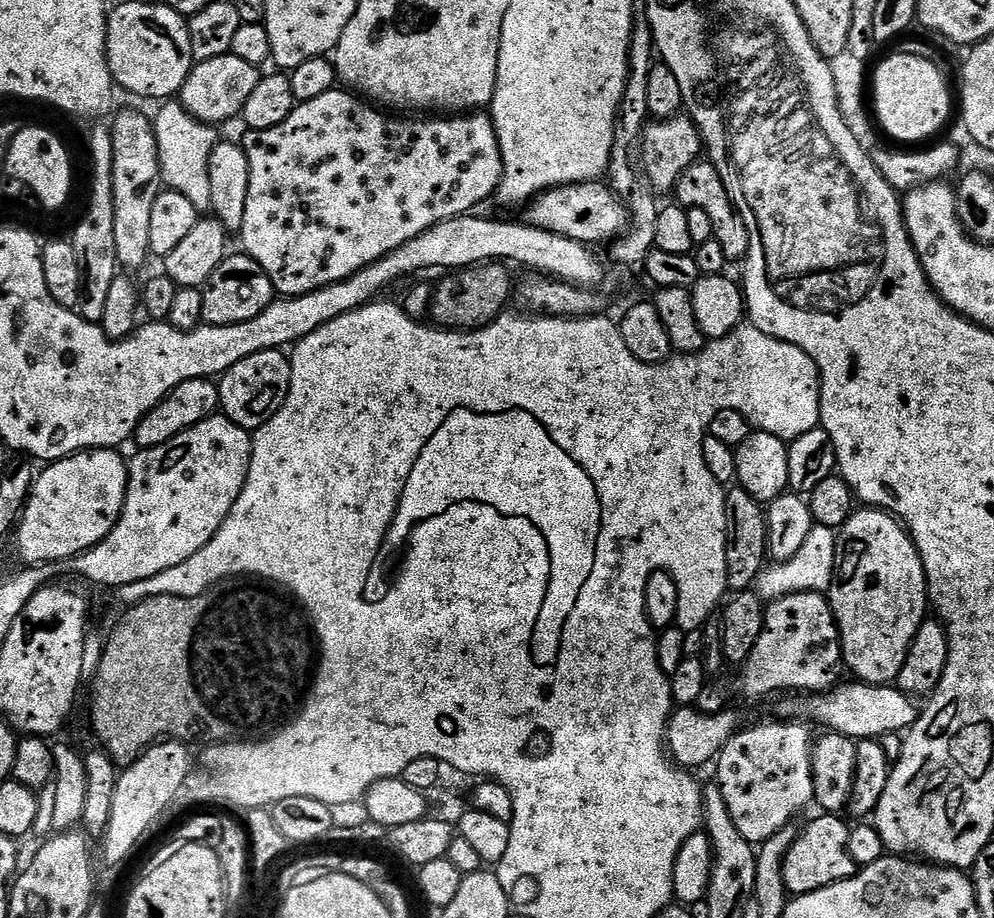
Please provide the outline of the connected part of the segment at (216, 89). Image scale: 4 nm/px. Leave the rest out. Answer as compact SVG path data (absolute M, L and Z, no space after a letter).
M231 54L193 63L192 72L180 87L178 103L203 124L221 126L220 124L235 116L237 119L243 113L246 98L250 98L254 86L258 86L261 75L261 69L250 66L250 62L242 62L242 58Z

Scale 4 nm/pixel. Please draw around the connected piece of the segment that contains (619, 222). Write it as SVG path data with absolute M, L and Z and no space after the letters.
M604 182L591 184L567 184L542 192L527 205L527 223L566 238L574 238L589 246L607 245L624 235L630 224L630 217L624 203L619 200Z

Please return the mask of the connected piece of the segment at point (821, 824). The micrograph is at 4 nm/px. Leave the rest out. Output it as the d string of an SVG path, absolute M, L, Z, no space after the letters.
M820 814L817 820L812 820L803 829L799 829L796 841L784 859L782 878L793 897L805 896L814 890L822 890L834 882L842 882L855 876L858 865L848 856L848 834L850 824L840 820L836 814Z

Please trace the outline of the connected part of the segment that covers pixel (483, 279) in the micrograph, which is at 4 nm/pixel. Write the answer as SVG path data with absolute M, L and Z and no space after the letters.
M504 262L473 264L471 268L449 271L440 280L437 288L430 292L430 316L436 319L441 329L458 332L475 332L477 328L487 328L505 311L504 308L514 296L514 280L509 265Z

